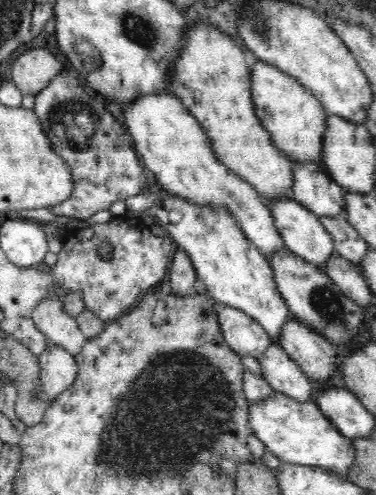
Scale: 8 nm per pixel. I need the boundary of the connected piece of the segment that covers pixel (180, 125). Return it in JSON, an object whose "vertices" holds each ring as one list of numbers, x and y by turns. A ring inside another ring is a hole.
{"vertices":[[171,91,147,94,127,103,125,107,122,107,122,112,125,117,125,128,131,134,142,165,151,169,157,179,154,187,162,188,169,194,175,194,199,206,211,204,211,206,227,208,229,214,233,214,237,218,237,224,241,226,245,236,260,249,259,252,269,261,274,253,285,249,286,245,274,224,267,202,264,202,248,181,233,173,233,170,227,169,217,159,205,130,177,96]]}

